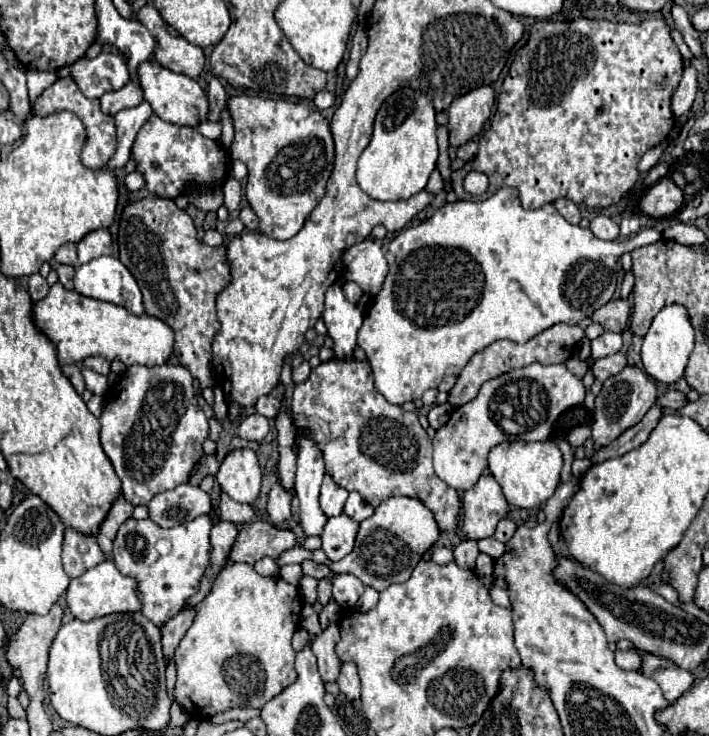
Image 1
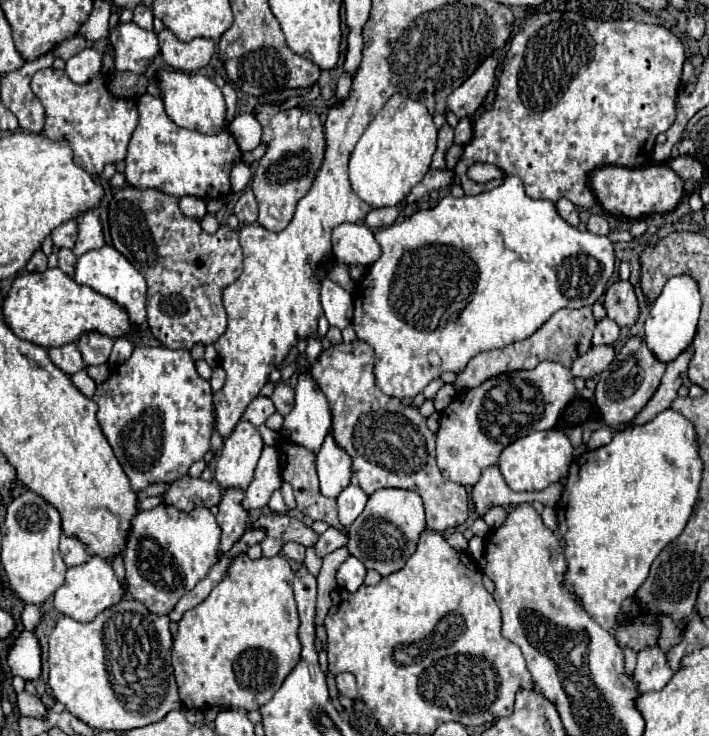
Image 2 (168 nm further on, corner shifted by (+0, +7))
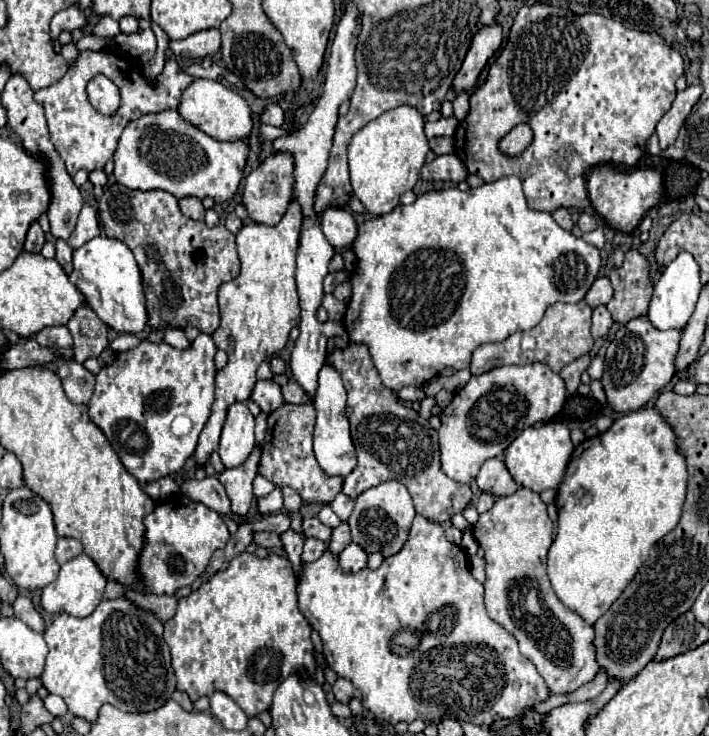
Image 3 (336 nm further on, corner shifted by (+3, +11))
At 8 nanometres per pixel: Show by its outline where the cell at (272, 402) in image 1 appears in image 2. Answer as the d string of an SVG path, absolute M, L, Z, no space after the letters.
M283 382L277 384L275 390L273 390L273 394L271 394L271 402L275 404L277 412L279 412L281 416L285 416L287 412L291 412L293 402L295 402L295 392L293 392L293 388L287 386L287 384L283 384Z

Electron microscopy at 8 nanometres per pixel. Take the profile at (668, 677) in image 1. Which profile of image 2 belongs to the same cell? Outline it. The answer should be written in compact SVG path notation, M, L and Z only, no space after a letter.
M647 646L639 652L637 668L633 672L635 680L639 682L641 692L661 690L669 684L675 670L669 666L665 652L659 646Z

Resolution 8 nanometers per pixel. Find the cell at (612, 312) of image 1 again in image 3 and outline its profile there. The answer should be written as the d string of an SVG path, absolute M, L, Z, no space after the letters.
M628 250L622 266L612 268L608 276L614 286L614 298L608 302L614 322L626 324L632 318L646 316L654 292L648 258L638 250Z

